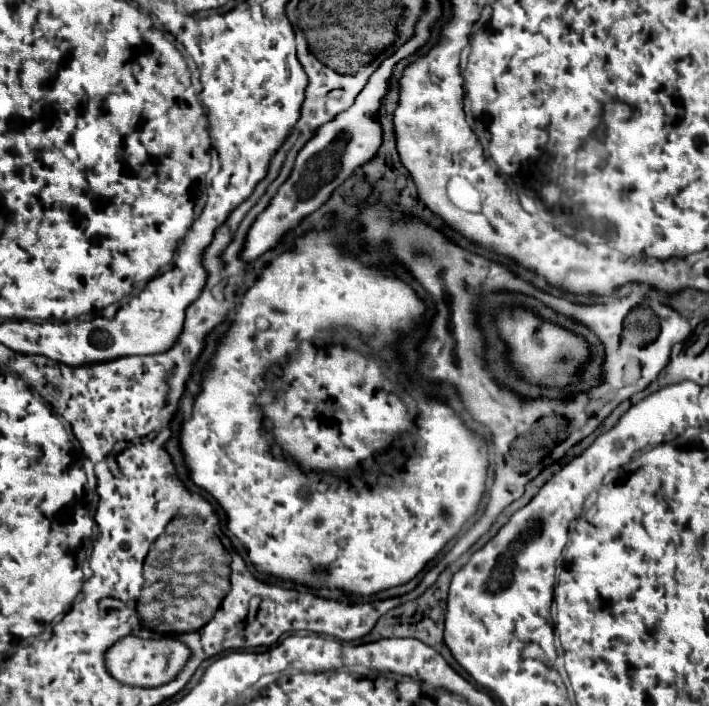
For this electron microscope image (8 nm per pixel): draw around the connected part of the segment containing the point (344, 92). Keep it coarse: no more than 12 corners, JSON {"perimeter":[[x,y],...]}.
{"perimeter":[[299,32],[297,58],[309,86],[301,118],[347,110],[385,58],[381,52],[355,76],[323,66]]}

